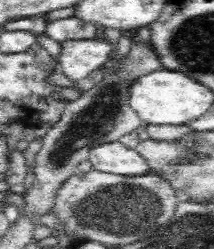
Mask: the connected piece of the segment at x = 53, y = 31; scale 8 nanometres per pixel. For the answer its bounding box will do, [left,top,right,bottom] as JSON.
[45,16,96,44]

